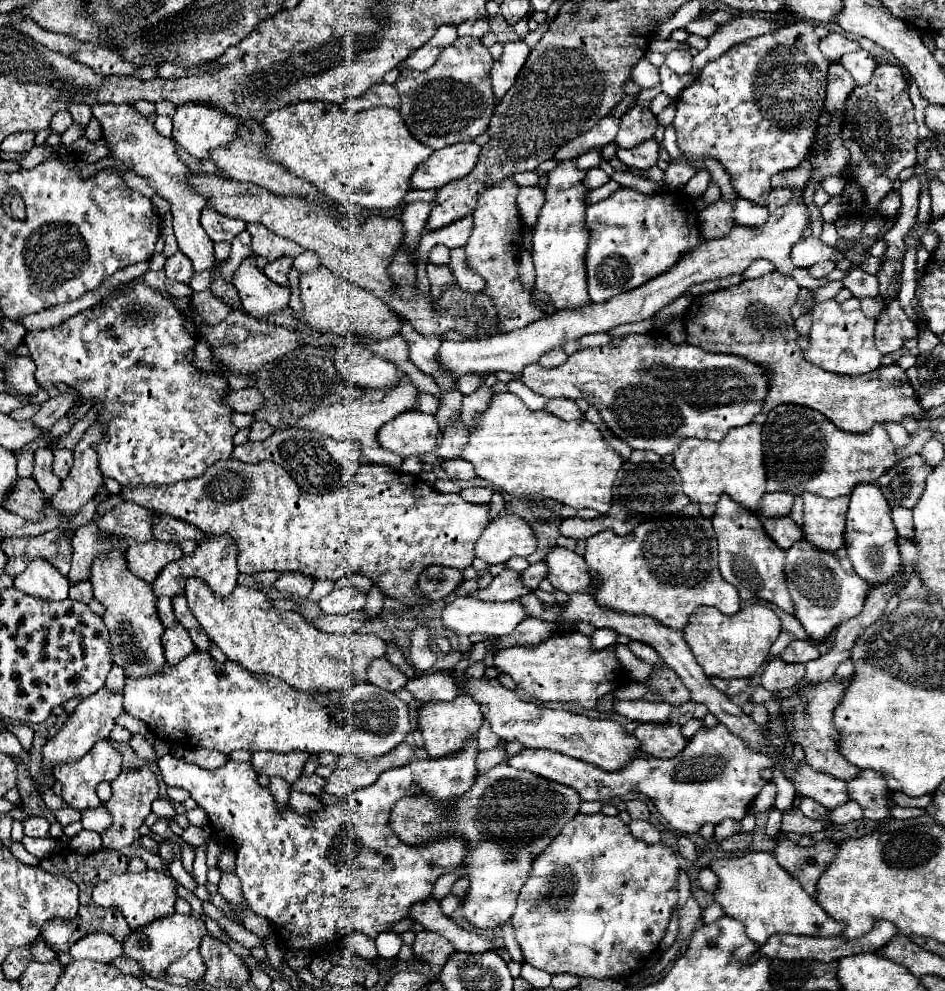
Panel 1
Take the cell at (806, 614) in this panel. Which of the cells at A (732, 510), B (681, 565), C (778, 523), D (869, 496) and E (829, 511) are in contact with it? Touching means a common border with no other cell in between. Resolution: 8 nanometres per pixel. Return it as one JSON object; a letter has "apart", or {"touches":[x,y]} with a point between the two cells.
{"A":{"touches":[786,583]},"B":"apart","C":{"touches":[794,543]},"D":{"touches":[856,572]},"E":{"touches":[816,546]}}

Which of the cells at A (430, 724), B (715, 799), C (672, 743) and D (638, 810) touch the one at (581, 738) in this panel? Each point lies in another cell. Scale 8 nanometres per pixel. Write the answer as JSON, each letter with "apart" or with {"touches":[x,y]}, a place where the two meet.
{"A":{"touches":[476,702]},"B":{"touches":[580,759]},"C":{"touches":[638,740]},"D":"apart"}

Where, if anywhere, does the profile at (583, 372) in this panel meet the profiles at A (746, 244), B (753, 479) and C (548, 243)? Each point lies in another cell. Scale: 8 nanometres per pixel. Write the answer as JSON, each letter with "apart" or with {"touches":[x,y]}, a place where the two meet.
{"A":{"touches":[528,365]},"B":{"touches":[709,438]},"C":"apart"}

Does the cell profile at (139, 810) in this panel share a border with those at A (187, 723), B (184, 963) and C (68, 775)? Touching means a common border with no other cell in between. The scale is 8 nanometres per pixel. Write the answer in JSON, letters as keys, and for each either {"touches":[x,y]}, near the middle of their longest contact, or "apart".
{"A":"apart","B":"apart","C":{"touches":[117,776]}}

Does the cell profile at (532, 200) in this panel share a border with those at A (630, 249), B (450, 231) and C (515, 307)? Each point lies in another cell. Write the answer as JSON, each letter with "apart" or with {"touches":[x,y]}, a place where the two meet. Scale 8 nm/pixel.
{"A":"apart","B":"apart","C":{"touches":[517,207]}}

